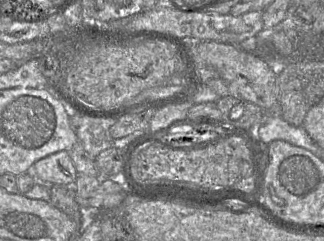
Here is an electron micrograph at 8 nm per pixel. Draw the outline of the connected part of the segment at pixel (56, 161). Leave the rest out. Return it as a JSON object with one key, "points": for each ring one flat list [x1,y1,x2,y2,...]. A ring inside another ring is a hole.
{"points":[[58,151,34,163,41,181,47,185,68,185,74,183,78,172,68,151]]}

